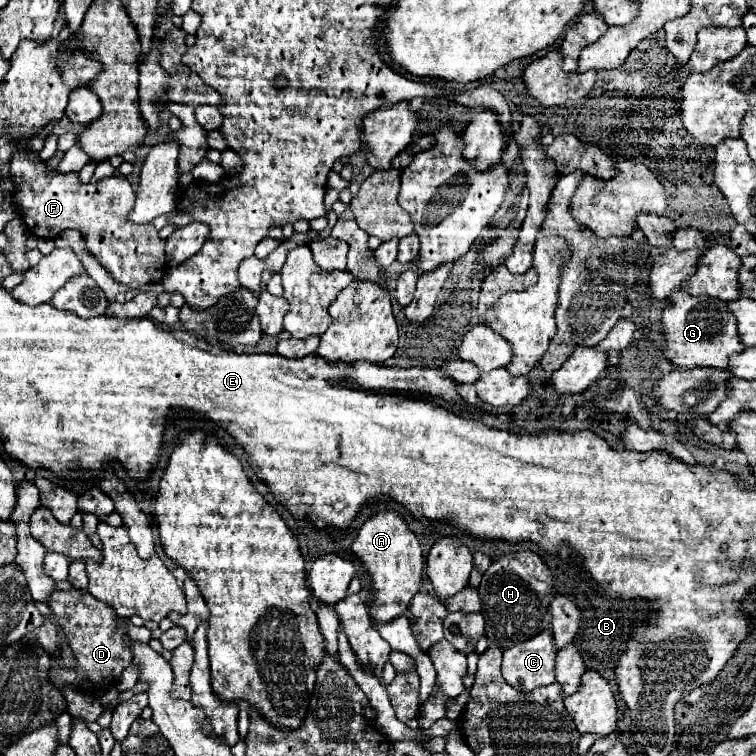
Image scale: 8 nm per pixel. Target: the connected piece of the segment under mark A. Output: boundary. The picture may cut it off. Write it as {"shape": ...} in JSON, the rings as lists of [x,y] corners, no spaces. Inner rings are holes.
{"shape":[[[380,510],[372,514],[358,530],[356,540],[352,542],[352,552],[366,564],[374,588],[378,590],[374,606],[370,606],[372,620],[388,622],[400,616],[408,608],[416,592],[420,590],[422,572],[424,572],[424,556],[420,542],[416,534],[408,528],[404,516],[394,510]]]}

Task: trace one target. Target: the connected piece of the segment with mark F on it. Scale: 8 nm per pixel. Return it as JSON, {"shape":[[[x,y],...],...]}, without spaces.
{"shape":[[[16,150],[10,162],[10,178],[14,182],[16,210],[28,226],[30,234],[38,238],[56,238],[58,232],[74,228],[86,236],[88,250],[114,276],[116,282],[138,290],[156,282],[164,274],[164,240],[158,236],[154,224],[132,224],[126,216],[134,208],[134,190],[124,176],[110,176],[96,184],[82,184],[78,172],[62,174],[46,168],[46,160],[38,152]]]}

